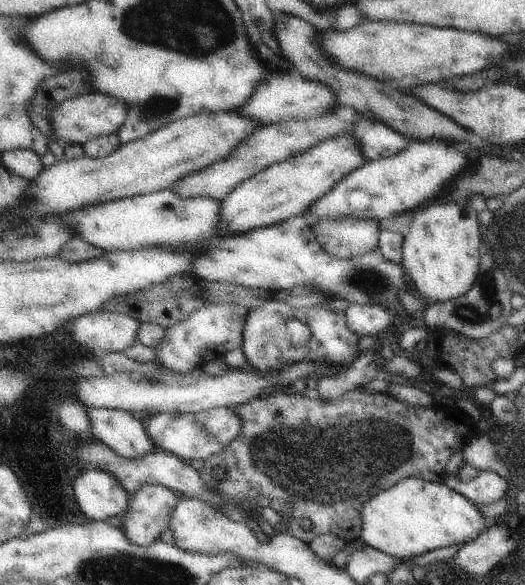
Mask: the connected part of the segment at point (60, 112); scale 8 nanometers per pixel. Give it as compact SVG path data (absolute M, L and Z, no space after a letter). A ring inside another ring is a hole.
M94 92L62 101L50 111L51 139L64 146L84 145L88 140L117 133L126 119L127 107L122 99Z

